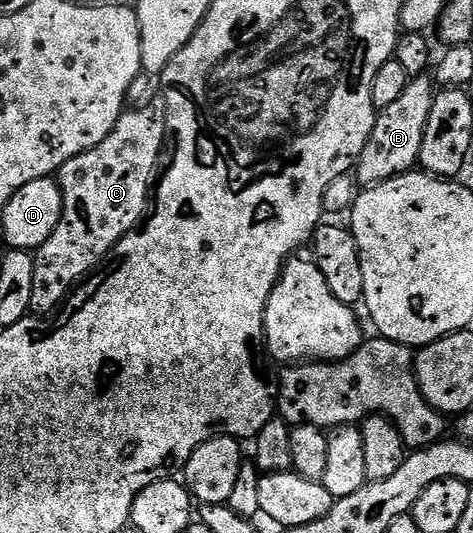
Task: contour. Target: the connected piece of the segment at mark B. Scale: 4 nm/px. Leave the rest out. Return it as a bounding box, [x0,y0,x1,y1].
[353,75,437,185]

